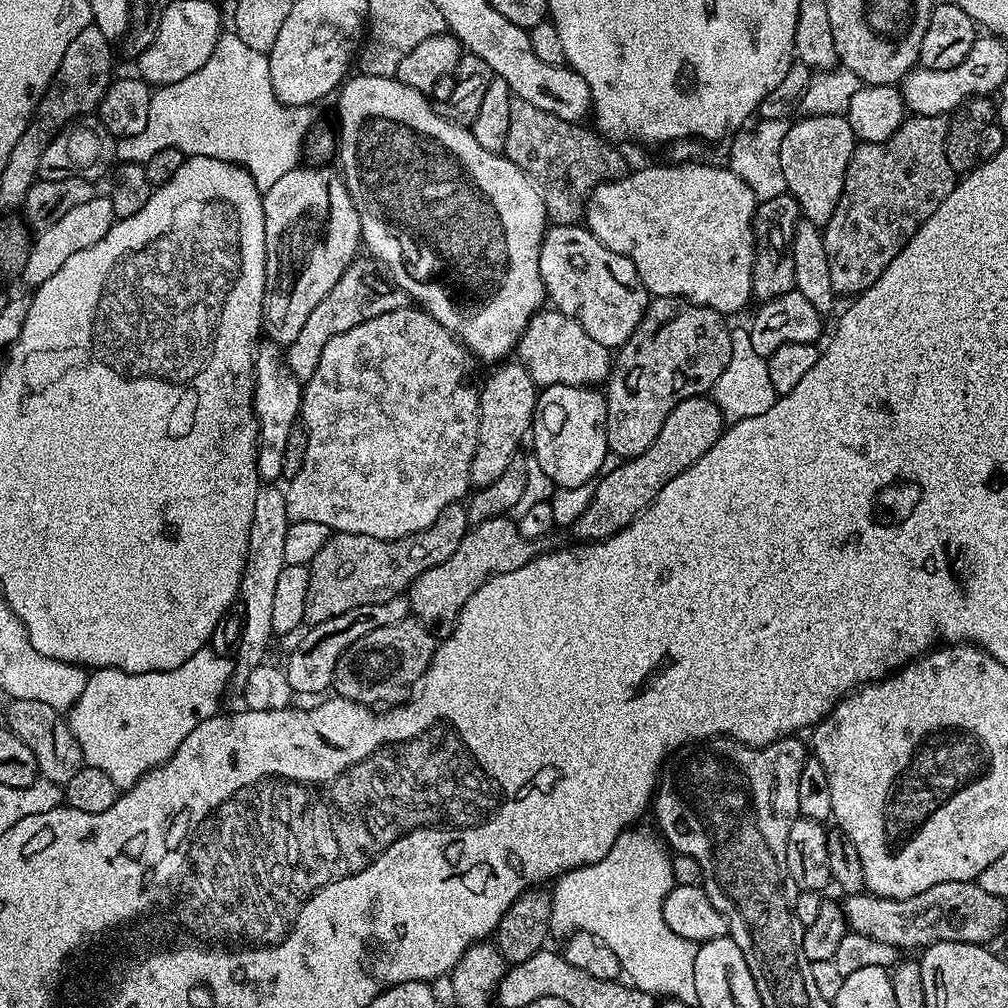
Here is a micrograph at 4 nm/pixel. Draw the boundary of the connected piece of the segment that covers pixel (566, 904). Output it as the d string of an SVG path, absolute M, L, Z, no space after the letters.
M640 826L629 827L628 831L616 839L614 846L610 846L606 858L565 872L551 885L551 931L564 932L563 934L579 931L598 934L598 938L602 938L602 942L606 942L606 946L610 946L610 950L618 954L623 975L635 987L657 997L681 1000L692 1006L696 1002L694 954L698 944L695 940L674 934L674 930L666 926L664 917L664 899L674 886L671 858L673 859L663 839L652 840L651 834L643 832Z

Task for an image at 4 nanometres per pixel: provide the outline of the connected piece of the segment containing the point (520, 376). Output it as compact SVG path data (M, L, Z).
M500 362L495 365L496 372L492 372L485 382L484 388L479 389L480 394L480 425L478 426L478 446L474 450L474 462L470 464L471 487L479 490L490 486L490 482L495 482L502 478L502 470L510 466L513 456L521 451L520 439L529 435L534 419L534 413L538 408L538 389L534 381L530 378L528 369L519 362Z

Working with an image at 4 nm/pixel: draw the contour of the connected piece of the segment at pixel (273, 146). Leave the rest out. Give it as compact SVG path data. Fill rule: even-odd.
M224 30L214 46L214 54L210 54L202 70L194 70L194 74L190 74L190 78L182 78L182 82L159 85L153 91L146 130L125 140L117 139L115 159L125 164L143 165L150 158L154 158L158 150L176 148L185 157L205 156L240 164L263 190L274 186L274 182L278 182L282 174L301 163L300 152L302 156L306 148L306 137L313 131L312 123L316 120L312 112L314 111L311 107L292 108L280 102L271 85L267 55L246 46L246 42L242 42L242 38L238 38L235 31Z

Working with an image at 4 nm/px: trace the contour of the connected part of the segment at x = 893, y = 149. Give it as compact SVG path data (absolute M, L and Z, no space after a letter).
M909 115L898 126L898 130L886 142L873 144L857 143L854 154L850 158L850 166L846 166L846 178L842 186L842 194L838 198L838 206L834 206L834 214L828 224L823 225L822 235L826 246L826 258L830 262L830 282L833 293L865 292L894 262L894 258L910 242L910 238L942 206L946 194L950 194L954 183L954 173L950 162L946 162L946 130L948 116Z

